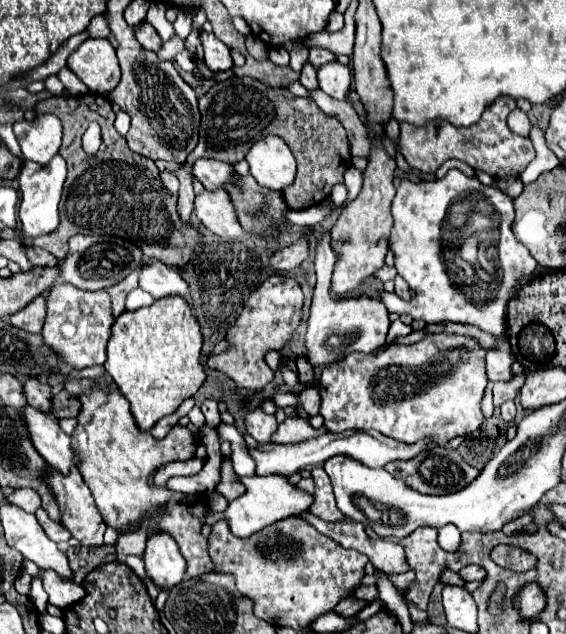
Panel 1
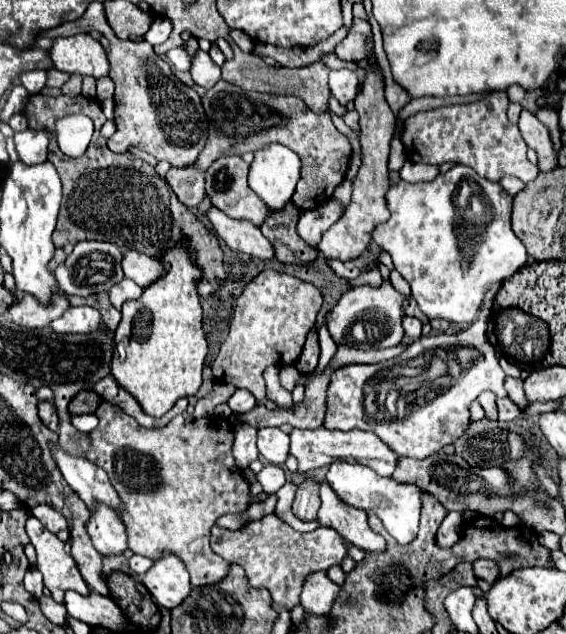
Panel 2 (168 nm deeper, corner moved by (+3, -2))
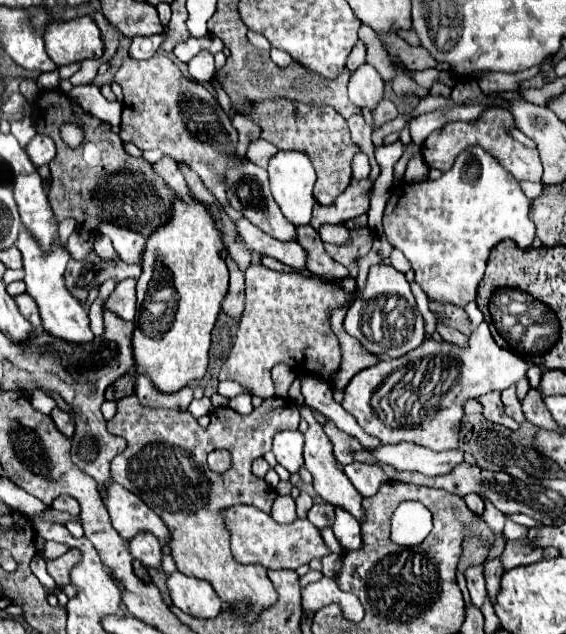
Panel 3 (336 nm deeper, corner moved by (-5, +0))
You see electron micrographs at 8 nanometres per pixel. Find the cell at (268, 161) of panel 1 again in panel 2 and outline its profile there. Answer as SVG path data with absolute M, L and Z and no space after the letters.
M279 144L265 146L255 152L255 160L249 170L251 190L271 208L283 210L293 194L301 172L301 158Z

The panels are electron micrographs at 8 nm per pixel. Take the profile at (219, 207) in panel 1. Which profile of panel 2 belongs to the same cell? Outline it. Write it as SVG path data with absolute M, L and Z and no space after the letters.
M211 208L207 218L211 220L215 234L225 240L225 244L235 252L245 252L255 258L275 258L273 244L261 234L257 226L247 220L233 220L219 208Z

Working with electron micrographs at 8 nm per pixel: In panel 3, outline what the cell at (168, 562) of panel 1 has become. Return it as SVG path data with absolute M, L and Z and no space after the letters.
M173 572L167 576L167 588L173 604L185 614L197 618L213 618L217 616L217 612L221 612L219 596L211 588L211 584L201 578Z

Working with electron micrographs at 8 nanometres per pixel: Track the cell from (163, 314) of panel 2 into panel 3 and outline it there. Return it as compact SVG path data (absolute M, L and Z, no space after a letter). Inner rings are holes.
M177 200L173 216L161 232L155 232L145 246L143 274L137 280L137 316L133 332L133 358L135 370L147 376L161 394L175 394L193 380L201 380L209 366L209 346L211 330L221 310L221 300L225 298L229 272L225 266L225 244L219 230L213 224L203 202L187 204ZM155 272L169 274L169 286L177 294L177 310L173 322L163 328L157 316L143 310L147 290L153 282Z

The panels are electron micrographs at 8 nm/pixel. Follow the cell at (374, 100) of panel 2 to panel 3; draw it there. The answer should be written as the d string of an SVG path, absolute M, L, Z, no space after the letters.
M341 224L341 226L321 226L319 228L319 234L321 234L321 240L325 242L325 244L335 244L335 246L345 246L345 244L349 244L351 242L351 234L349 234L349 230Z

